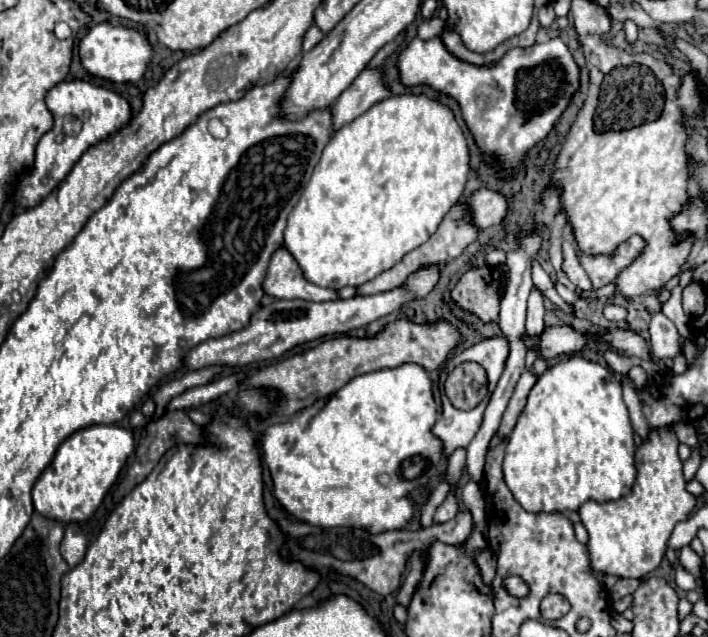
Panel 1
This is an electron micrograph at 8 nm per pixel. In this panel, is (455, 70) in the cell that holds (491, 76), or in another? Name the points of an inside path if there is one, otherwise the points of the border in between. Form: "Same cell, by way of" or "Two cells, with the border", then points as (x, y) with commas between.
Same cell, by way of (462, 81)

